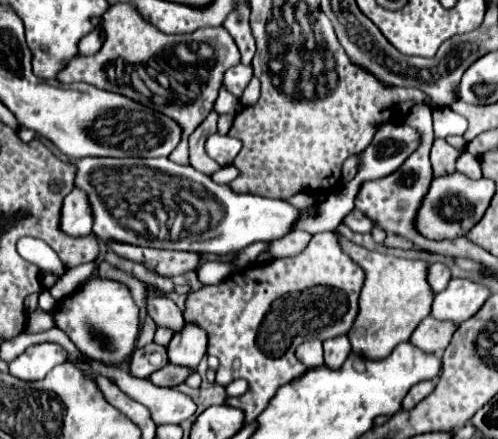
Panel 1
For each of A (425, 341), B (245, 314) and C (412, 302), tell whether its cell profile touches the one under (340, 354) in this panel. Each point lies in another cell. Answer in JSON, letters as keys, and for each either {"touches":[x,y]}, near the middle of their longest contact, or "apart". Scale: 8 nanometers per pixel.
{"A":"apart","B":{"touches":[335,337]},"C":{"touches":[349,342]}}

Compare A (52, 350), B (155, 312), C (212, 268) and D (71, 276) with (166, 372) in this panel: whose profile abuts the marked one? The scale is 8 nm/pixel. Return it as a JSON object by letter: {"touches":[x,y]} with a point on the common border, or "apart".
{"A":"apart","B":"apart","C":"apart","D":"apart"}

